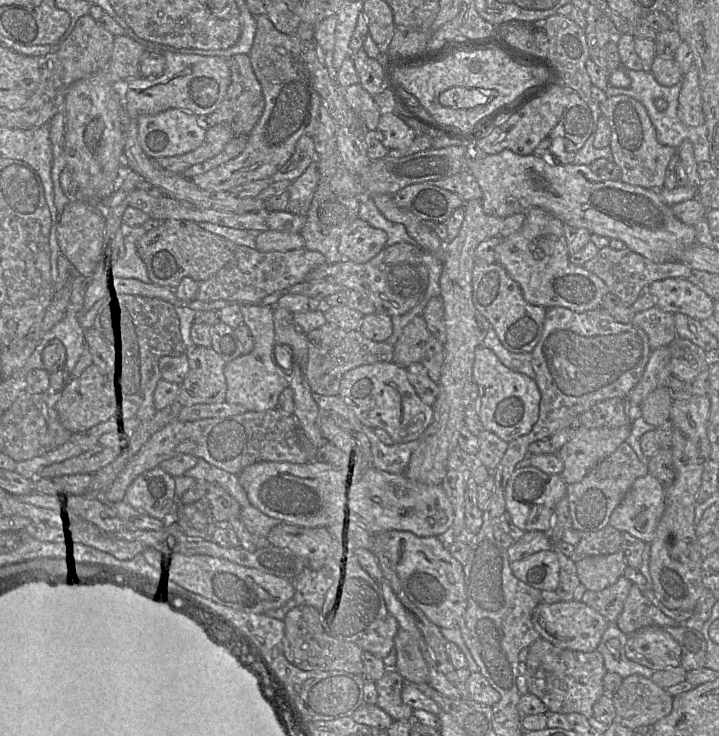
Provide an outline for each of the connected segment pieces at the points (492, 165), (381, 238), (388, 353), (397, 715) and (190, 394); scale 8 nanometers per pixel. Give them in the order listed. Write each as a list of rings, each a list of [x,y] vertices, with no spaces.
[[[505,149],[484,158],[469,157],[465,169],[476,178],[482,190],[483,210],[490,216],[507,218],[513,214],[526,213],[531,207],[540,207],[566,226],[585,228],[591,234],[621,240],[630,250],[656,263],[676,261],[681,253],[697,243],[694,225],[679,220],[672,206],[664,203],[656,190],[630,185],[621,180],[603,180],[589,165],[556,165],[534,154],[519,155]]]
[[[359,217],[341,235],[338,251],[341,257],[356,263],[365,263],[386,247],[387,234]]]
[[[326,322],[321,327],[306,334],[308,341],[308,362],[306,379],[310,389],[324,396],[339,395],[343,375],[362,365],[392,362],[394,346],[388,341],[377,342],[366,338],[361,331],[345,330]]]
[[[387,668],[385,675],[375,682],[378,691],[378,705],[394,720],[414,720],[414,709],[402,698],[402,690],[407,683],[393,668]]]
[[[197,346],[192,352],[187,349],[185,353],[189,370],[180,385],[176,401],[183,407],[226,401],[226,362],[223,358],[212,347]]]

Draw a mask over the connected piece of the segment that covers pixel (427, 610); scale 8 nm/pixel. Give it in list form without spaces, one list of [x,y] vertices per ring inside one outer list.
[[[386,531],[375,536],[380,536],[409,598],[440,628],[460,628],[468,607],[466,568],[444,547],[440,538],[419,537],[410,531]]]

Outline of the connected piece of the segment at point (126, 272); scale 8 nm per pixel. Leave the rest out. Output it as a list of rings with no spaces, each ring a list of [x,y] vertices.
[[[124,234],[125,256],[120,261],[113,262],[109,278],[114,281],[132,281],[138,280],[149,284],[147,267],[143,262],[135,239],[129,234]]]

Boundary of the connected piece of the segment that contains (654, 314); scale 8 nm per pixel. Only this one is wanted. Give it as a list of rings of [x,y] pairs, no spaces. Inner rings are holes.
[[[657,306],[636,313],[631,323],[647,334],[652,350],[668,347],[678,337],[674,314],[662,311]]]

